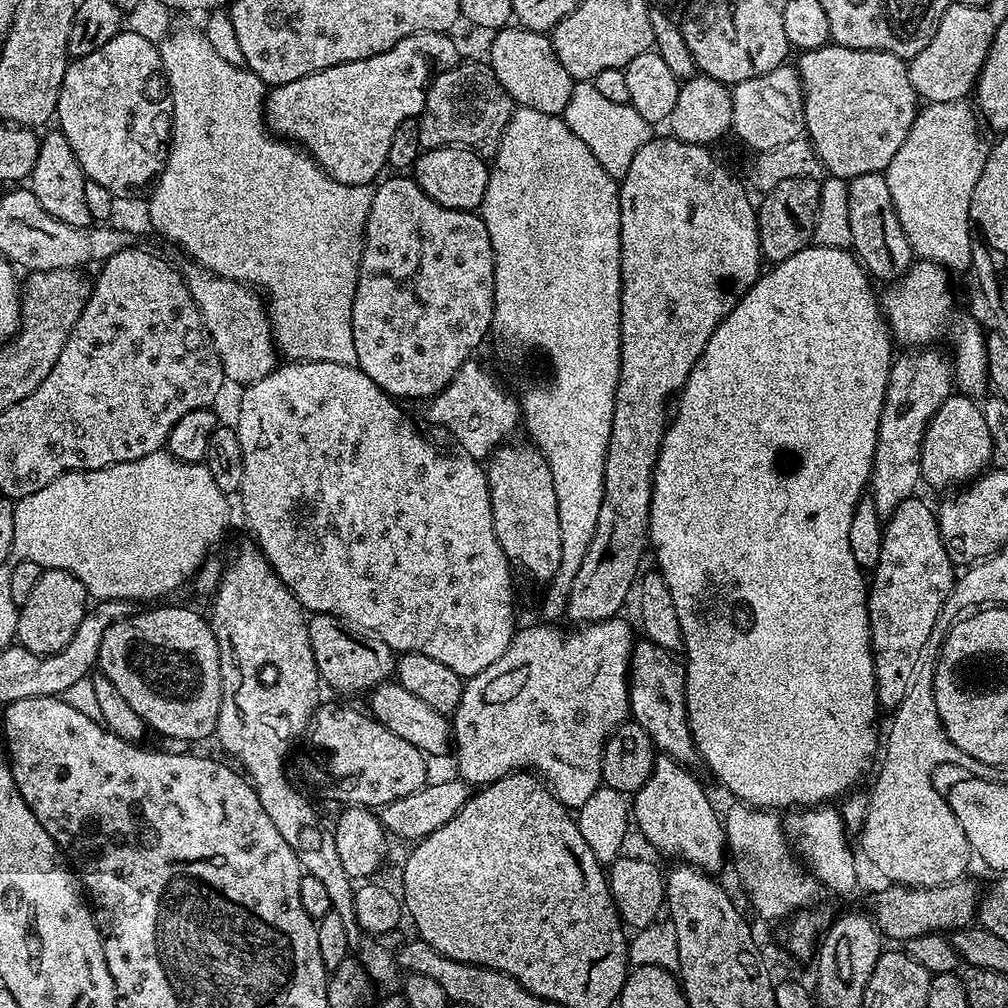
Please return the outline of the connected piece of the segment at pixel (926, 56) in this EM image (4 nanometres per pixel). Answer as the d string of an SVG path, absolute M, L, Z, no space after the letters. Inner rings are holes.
M954 2L946 14L942 14L934 38L930 38L924 49L918 50L918 54L907 61L910 82L921 101L930 104L963 101L967 97L964 95L975 89L976 79L980 77L992 39L996 36L997 21L992 20L990 13L988 8Z

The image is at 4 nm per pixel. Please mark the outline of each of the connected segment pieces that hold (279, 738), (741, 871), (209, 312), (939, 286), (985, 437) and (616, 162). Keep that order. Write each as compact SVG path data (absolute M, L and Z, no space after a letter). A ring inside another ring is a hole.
M247 543L237 546L228 564L226 560L220 584L211 597L210 623L218 642L222 678L222 702L214 736L246 773L258 794L258 802L262 802L262 810L274 822L278 834L286 838L286 846L294 850L301 869L324 883L332 911L342 918L348 947L356 950L362 937L358 914L354 914L356 888L342 867L342 858L338 858L334 831L324 825L315 806L308 804L307 798L292 785L284 769L296 739L307 733L312 715L322 703L322 681L310 646L308 616L282 578L278 578L263 550L255 543ZM264 668L276 671L272 684L260 681Z
M739 802L733 805L722 816L724 839L731 855L733 852L737 856L736 872L744 883L744 892L753 910L764 920L791 917L815 898L817 885L804 884L805 873L797 857L790 851L781 817L775 811L753 808L751 804Z
M195 262L189 265L182 275L222 362L225 381L247 386L266 378L278 366L278 349L272 339L272 323L268 320L265 301L247 284L211 275Z
M917 259L907 272L885 296L882 296L882 311L888 321L888 327L895 343L900 346L928 346L933 343L932 336L940 336L948 328L948 319L952 316L952 307L956 300L948 289L949 273L939 264L929 260Z
M948 396L946 402L942 402L942 406L938 406L935 414L928 419L928 428L924 431L924 441L920 447L921 481L932 488L952 490L975 480L993 463L991 460L994 460L994 449L983 407L971 396Z
M577 80L573 83L570 102L566 102L562 118L566 126L570 126L570 130L574 130L574 134L586 142L586 146L590 146L594 158L602 162L602 170L617 178L624 177L638 150L642 150L642 146L646 146L646 142L650 142L654 135L653 125L648 124L646 118L638 114L638 110L634 110L629 103L608 101L591 80Z

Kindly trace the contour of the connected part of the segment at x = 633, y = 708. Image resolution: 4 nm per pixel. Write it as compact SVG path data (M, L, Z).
M643 638L637 639L632 649L628 674L628 711L631 719L642 726L646 734L650 734L657 753L685 766L697 763L696 743L688 725L683 663L662 646Z

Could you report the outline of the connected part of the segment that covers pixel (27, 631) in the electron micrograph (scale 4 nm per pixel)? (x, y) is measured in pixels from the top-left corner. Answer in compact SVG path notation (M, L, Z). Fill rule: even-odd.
M57 568L41 571L38 586L34 586L30 598L26 598L26 602L19 605L16 614L15 643L30 650L30 654L35 656L58 654L58 650L62 650L66 642L74 638L74 630L78 630L89 607L90 597L86 586L82 586L82 582L74 578L74 574Z

